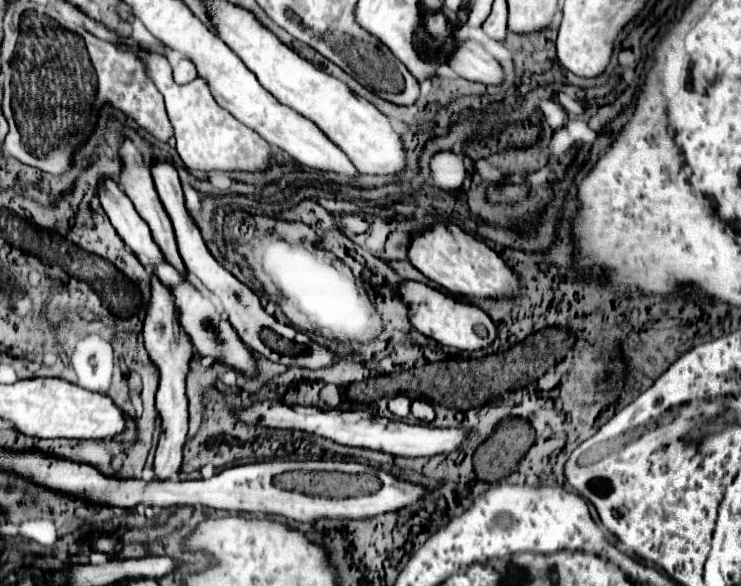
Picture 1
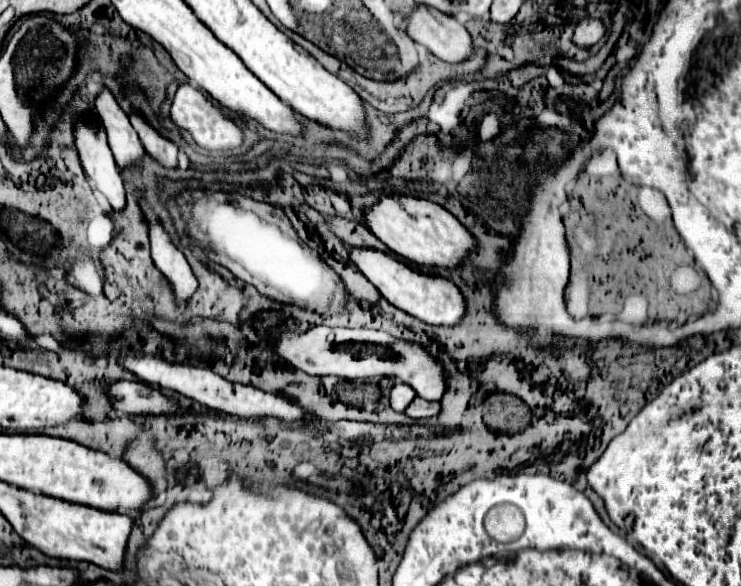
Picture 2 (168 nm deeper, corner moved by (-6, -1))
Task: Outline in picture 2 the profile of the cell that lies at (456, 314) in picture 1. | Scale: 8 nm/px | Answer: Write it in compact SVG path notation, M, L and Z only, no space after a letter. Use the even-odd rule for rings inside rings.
M347 246L351 262L359 268L359 272L399 310L427 322L427 324L439 324L439 326L455 326L465 316L465 300L463 294L455 284L441 276L425 276L425 272L419 272L411 266L407 266L401 260L395 260L393 256L379 252L375 248L355 248Z

